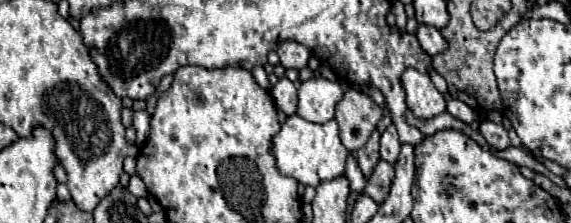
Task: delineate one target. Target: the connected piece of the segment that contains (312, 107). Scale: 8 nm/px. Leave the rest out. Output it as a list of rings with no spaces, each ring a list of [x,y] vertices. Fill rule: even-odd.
[[[310,78],[298,90],[298,116],[308,122],[324,124],[334,118],[336,104],[344,96],[344,86],[338,80]]]

